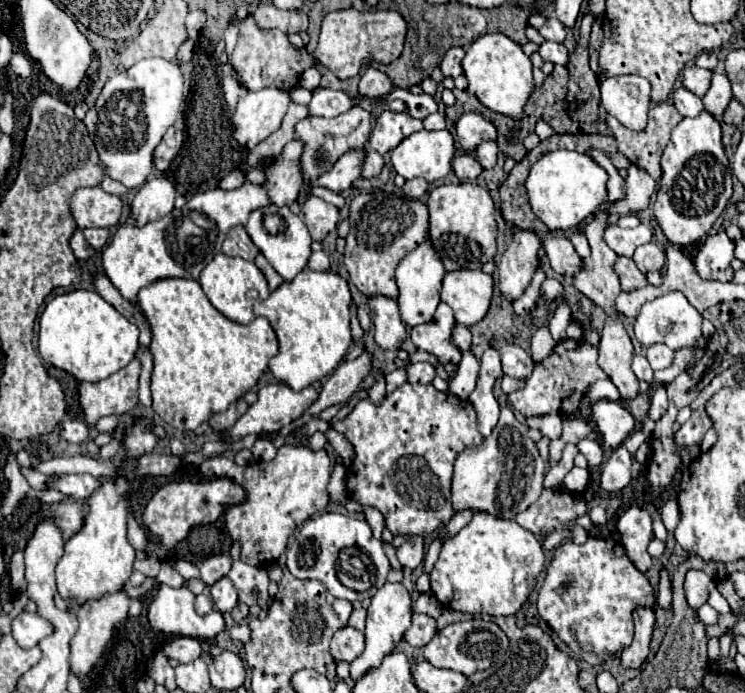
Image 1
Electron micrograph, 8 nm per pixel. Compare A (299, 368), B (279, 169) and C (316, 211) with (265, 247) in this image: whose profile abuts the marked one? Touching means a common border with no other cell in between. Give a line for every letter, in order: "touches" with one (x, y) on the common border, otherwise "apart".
A: touches (296, 275)
B: touches (279, 206)
C: touches (306, 227)

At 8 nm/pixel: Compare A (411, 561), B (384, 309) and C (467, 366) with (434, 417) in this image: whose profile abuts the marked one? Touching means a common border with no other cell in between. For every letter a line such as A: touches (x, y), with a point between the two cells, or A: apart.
A: touches (418, 534)
B: apart
C: touches (457, 396)

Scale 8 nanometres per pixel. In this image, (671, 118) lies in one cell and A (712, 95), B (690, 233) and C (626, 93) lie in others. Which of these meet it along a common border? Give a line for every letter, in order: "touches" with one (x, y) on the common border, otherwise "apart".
A: apart
B: touches (664, 149)
C: touches (627, 126)

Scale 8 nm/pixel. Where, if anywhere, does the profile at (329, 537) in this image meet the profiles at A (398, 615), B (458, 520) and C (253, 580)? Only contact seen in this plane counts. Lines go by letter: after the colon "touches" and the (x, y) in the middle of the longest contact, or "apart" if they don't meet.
A: touches (378, 589)
B: apart
C: apart

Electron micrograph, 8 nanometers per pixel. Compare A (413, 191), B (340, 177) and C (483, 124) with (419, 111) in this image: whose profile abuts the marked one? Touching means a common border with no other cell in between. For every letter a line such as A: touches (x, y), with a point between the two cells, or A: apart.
A: apart
B: apart
C: apart

